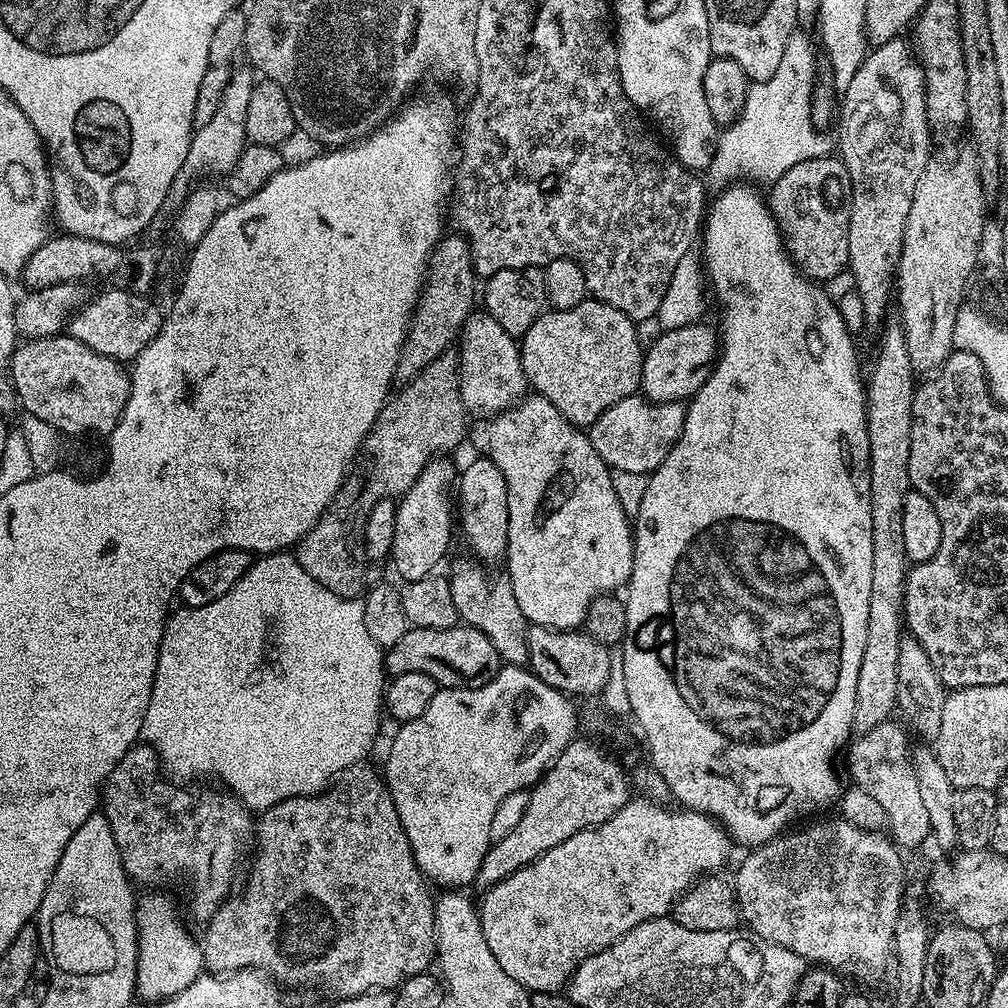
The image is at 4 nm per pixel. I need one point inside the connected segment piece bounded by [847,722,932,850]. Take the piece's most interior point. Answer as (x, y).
(880, 762)

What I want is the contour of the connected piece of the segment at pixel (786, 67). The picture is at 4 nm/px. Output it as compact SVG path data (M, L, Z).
M797 30L786 42L786 51L782 54L782 62L778 62L778 70L770 74L770 78L755 81L749 87L746 94L746 106L742 106L742 114L733 124L727 125L719 133L716 141L716 153L711 166L706 169L709 181L720 184L719 186L731 186L737 182L757 182L756 180L768 180L775 182L782 178L790 166L798 166L798 162L806 162L815 156L827 156L833 151L834 144L824 137L825 133L817 129L812 120L812 89L818 83L816 77L816 52L812 49L812 40L803 36L803 31Z

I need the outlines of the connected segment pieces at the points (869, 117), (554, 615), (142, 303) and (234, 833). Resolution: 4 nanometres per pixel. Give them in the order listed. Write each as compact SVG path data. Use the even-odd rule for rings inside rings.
M907 39L875 45L865 55L854 78L843 85L842 92L844 101L842 98L838 104L838 155L847 166L852 183L847 205L848 268L856 283L854 291L862 298L867 327L879 329L885 323L888 303L894 300L896 267L900 265L910 202L914 202L920 175L934 152L934 136L926 114L923 63L917 60Z
M539 394L525 395L518 406L477 419L470 428L470 444L471 440L481 457L502 470L506 482L510 510L506 579L514 590L514 598L518 598L518 607L529 624L579 629L590 610L590 602L623 589L632 576L634 528L614 492L613 469L598 458L598 450L594 450L587 431L572 424Z
M109 287L109 292L89 299L72 313L66 328L71 336L78 338L98 354L121 362L132 362L160 333L164 316L148 301L147 295L127 288ZM92 300L92 301L91 301Z
M137 742L132 745L132 749L122 757L118 762L118 766L114 766L114 770L108 775L108 780L102 789L102 811L106 822L110 822L110 830L114 830L114 842L118 842L118 846L120 847L122 862L124 863L126 871L128 871L128 879L137 885L172 884L180 878L188 880L188 908L192 911L193 918L200 923L200 926L204 926L207 925L208 920L211 919L214 913L220 909L224 901L233 895L232 883L235 882L236 871L240 868L240 851L244 848L244 839L246 839L247 836L249 839L250 833L253 831L254 816L253 813L245 807L243 801L228 790L221 790L222 792L219 792L216 788L194 787L198 786L188 787L165 775L161 767L160 754L148 743Z

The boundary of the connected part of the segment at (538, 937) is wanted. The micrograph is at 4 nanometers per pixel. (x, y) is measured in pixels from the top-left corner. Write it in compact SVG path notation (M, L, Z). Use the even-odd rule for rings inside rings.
M629 799L628 804L622 806L622 810L618 810L618 814L614 814L614 818L601 824L595 824L593 828L582 830L578 834L566 838L566 842L558 842L558 846L554 846L554 850L546 850L546 854L542 854L534 862L522 866L514 874L502 878L502 882L498 882L493 888L489 888L483 893L484 901L479 901L478 911L482 934L486 938L486 946L490 946L494 958L498 958L498 966L502 966L502 970L506 970L506 974L510 974L510 978L514 978L514 982L518 982L528 989L529 993L560 992L567 985L574 970L587 956L593 956L595 952L606 950L614 941L622 938L630 930L634 930L634 926L638 926L642 922L650 922L657 920L660 916L668 916L673 911L676 901L701 876L715 873L720 870L716 868L722 867L727 862L730 837L727 831L721 828L712 817L704 815L703 812L691 810L675 812L672 808L663 808L664 804L655 799L647 799Z

